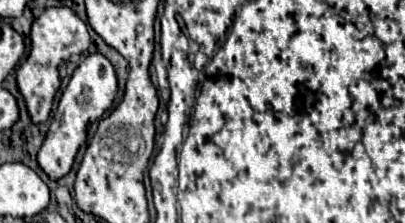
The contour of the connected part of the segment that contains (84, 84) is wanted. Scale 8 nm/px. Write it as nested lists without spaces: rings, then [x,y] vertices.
[[[92,53],[76,67],[68,87],[62,93],[58,111],[50,123],[46,139],[38,151],[38,165],[52,181],[58,181],[72,169],[74,157],[76,157],[80,145],[86,141],[88,125],[92,121],[100,119],[104,115],[104,111],[112,105],[112,101],[116,97],[116,89],[118,89],[116,73],[112,69],[112,63],[104,55]]]

